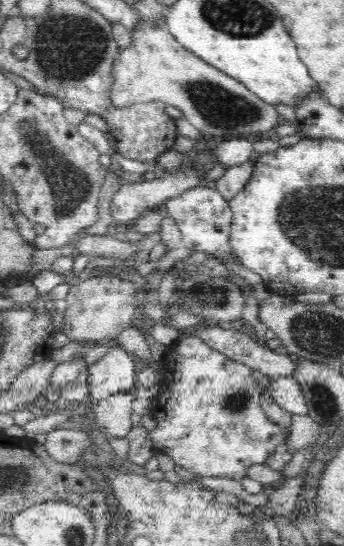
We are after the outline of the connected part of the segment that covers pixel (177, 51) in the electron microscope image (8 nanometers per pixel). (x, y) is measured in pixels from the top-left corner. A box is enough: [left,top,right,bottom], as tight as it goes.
[113,19,285,137]

